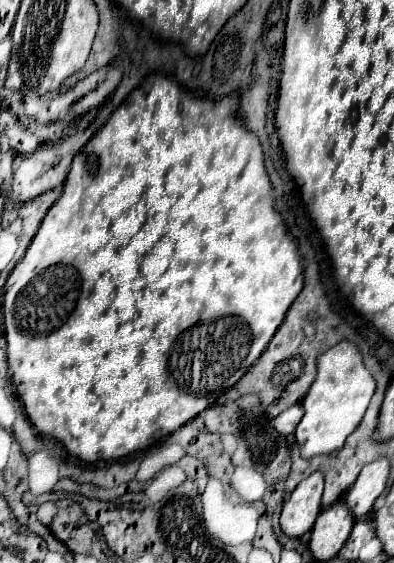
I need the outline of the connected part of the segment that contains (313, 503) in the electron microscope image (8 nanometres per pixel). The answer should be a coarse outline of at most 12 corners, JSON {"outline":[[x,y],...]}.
{"outline":[[323,475],[303,479],[281,511],[281,531],[303,537],[321,511]]}

